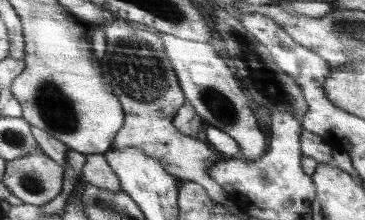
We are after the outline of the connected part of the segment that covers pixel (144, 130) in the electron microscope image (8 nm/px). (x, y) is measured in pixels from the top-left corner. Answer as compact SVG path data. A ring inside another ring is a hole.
M116 21L116 23L104 23L104 25L95 24L98 30L104 31L106 34L106 55L102 57L102 73L106 83L110 85L114 95L119 99L122 109L124 109L124 125L118 131L117 137L111 143L112 149L135 147L145 151L146 154L154 156L170 175L178 178L179 182L196 182L202 183L206 187L206 191L210 191L210 195L214 195L214 199L218 199L218 203L226 203L226 190L220 187L220 184L209 174L211 167L222 159L230 157L240 158L241 149L238 142L220 131L218 127L208 126L203 138L193 137L178 131L176 125L173 124L174 117L185 105L185 92L183 91L177 72L170 65L170 60L164 53L164 45L160 41L160 37L156 32L151 32L142 24L131 23L128 25L124 21Z

